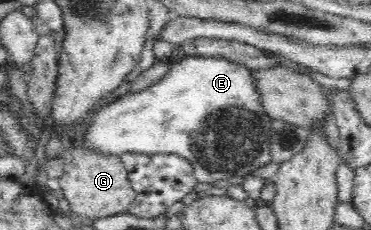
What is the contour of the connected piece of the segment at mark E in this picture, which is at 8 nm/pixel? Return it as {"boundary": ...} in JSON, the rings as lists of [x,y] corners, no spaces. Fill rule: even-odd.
{"boundary":[[[175,56],[173,69],[159,83],[142,90],[129,91],[104,106],[92,116],[91,125],[81,147],[113,158],[125,154],[180,155],[194,167],[195,177],[202,183],[228,180],[247,174],[271,162],[268,129],[270,117],[258,102],[250,70],[226,59],[214,57]]]}

